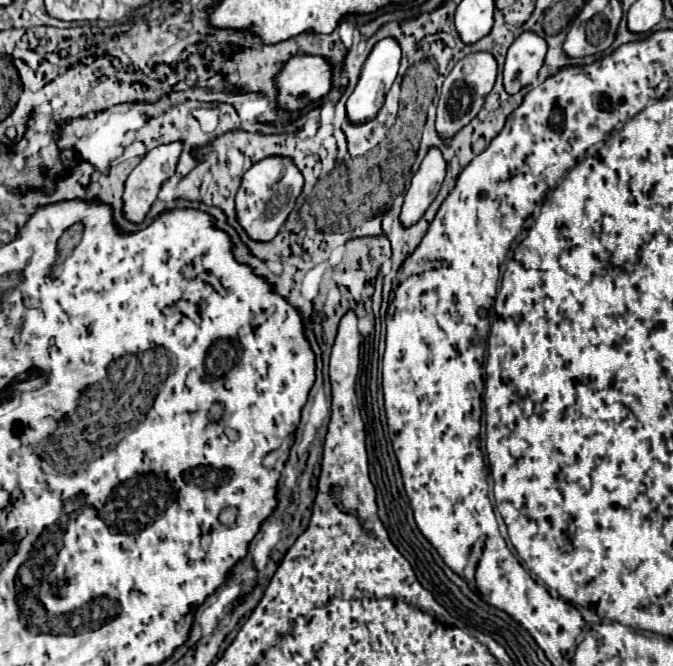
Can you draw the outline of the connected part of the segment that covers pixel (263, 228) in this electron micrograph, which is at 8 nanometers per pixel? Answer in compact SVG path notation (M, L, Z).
M269 157L255 163L241 181L241 187L235 197L235 215L241 229L253 241L271 241L285 219L289 217L295 199L301 195L303 175L297 171L289 157Z

